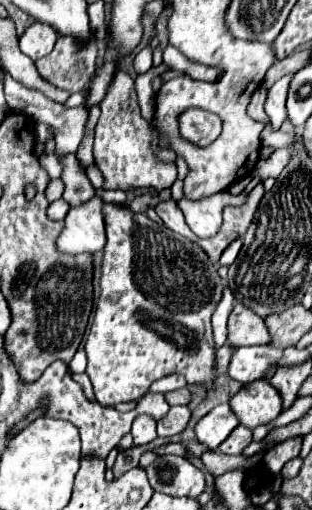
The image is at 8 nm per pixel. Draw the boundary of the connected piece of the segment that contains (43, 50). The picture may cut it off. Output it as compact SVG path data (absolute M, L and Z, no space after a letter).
M33 23L19 39L19 47L25 55L29 55L33 61L45 57L51 53L53 45L57 41L55 29L47 27L45 23Z

